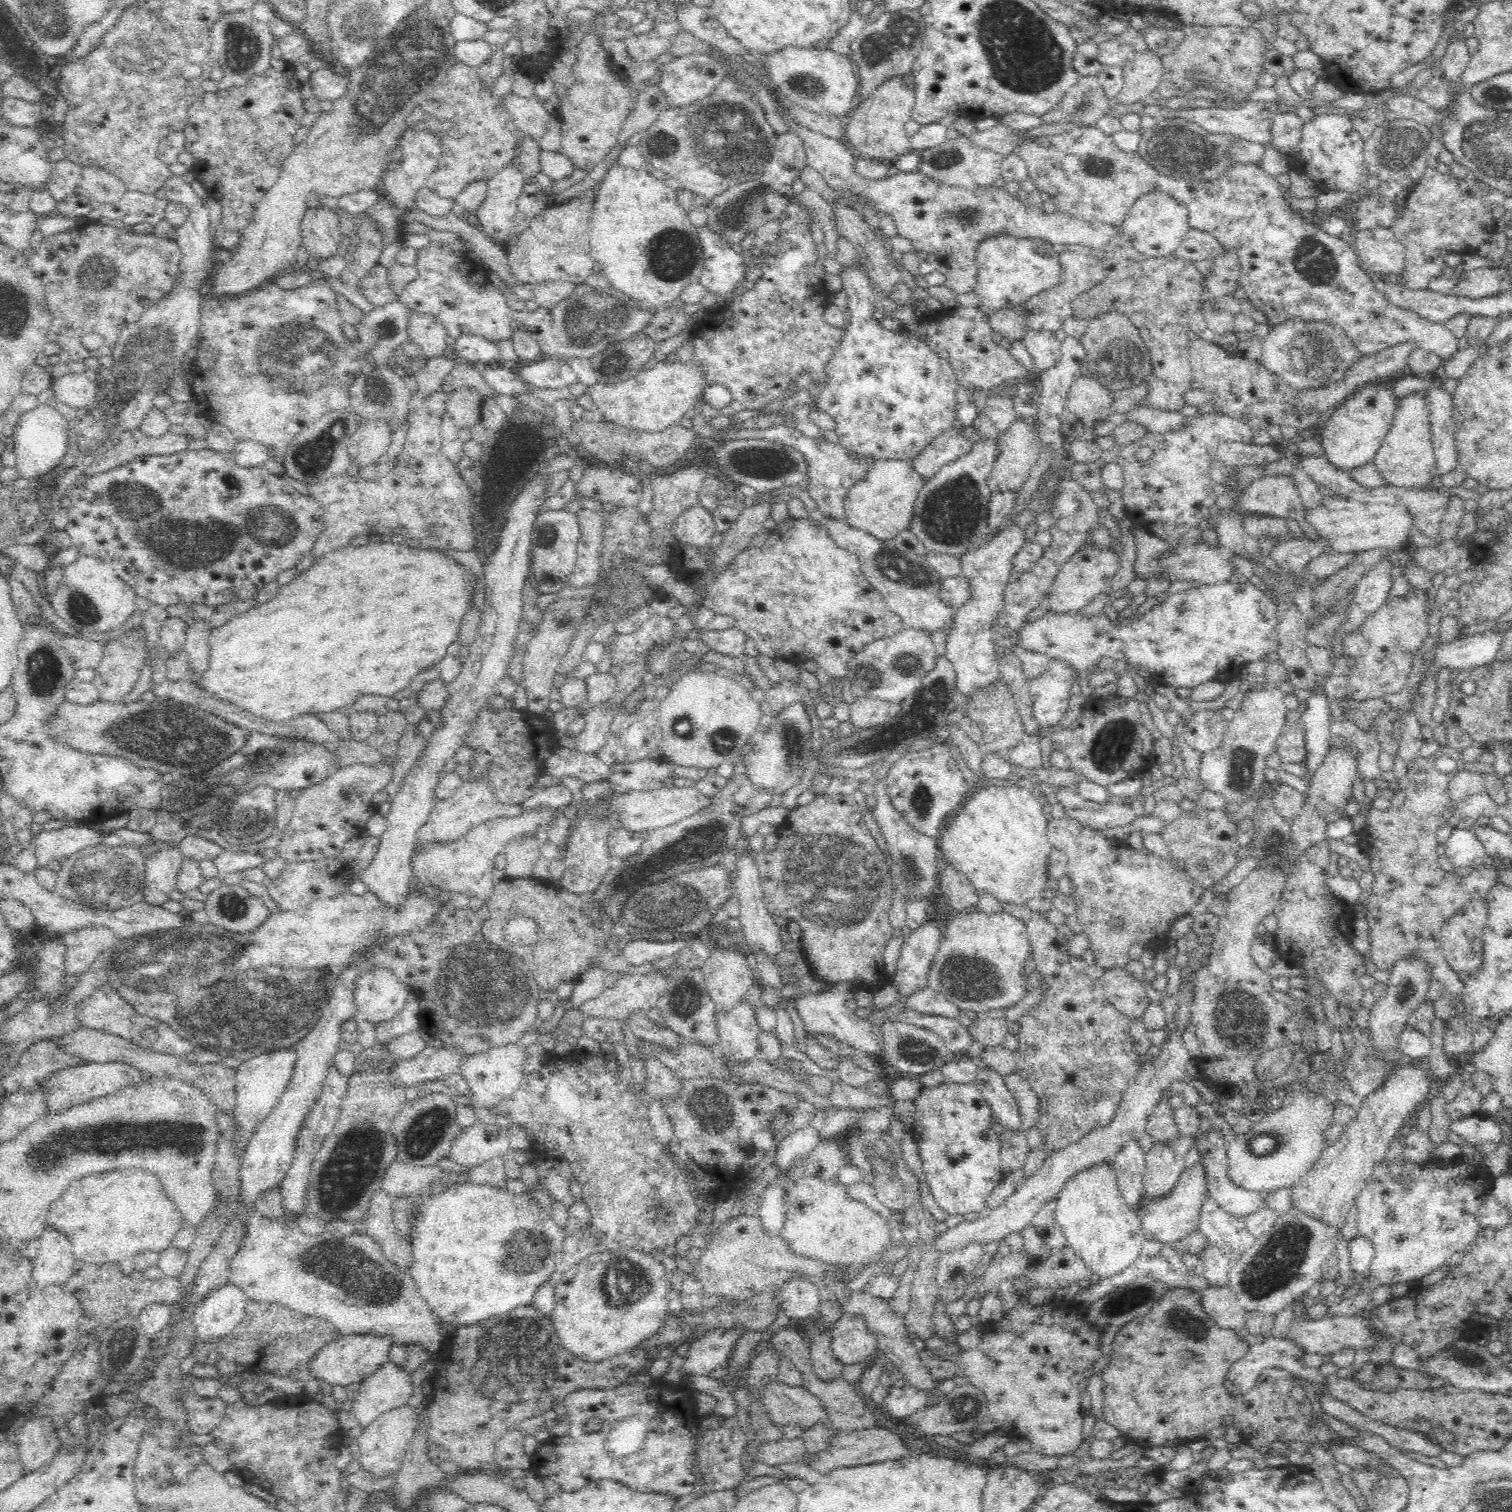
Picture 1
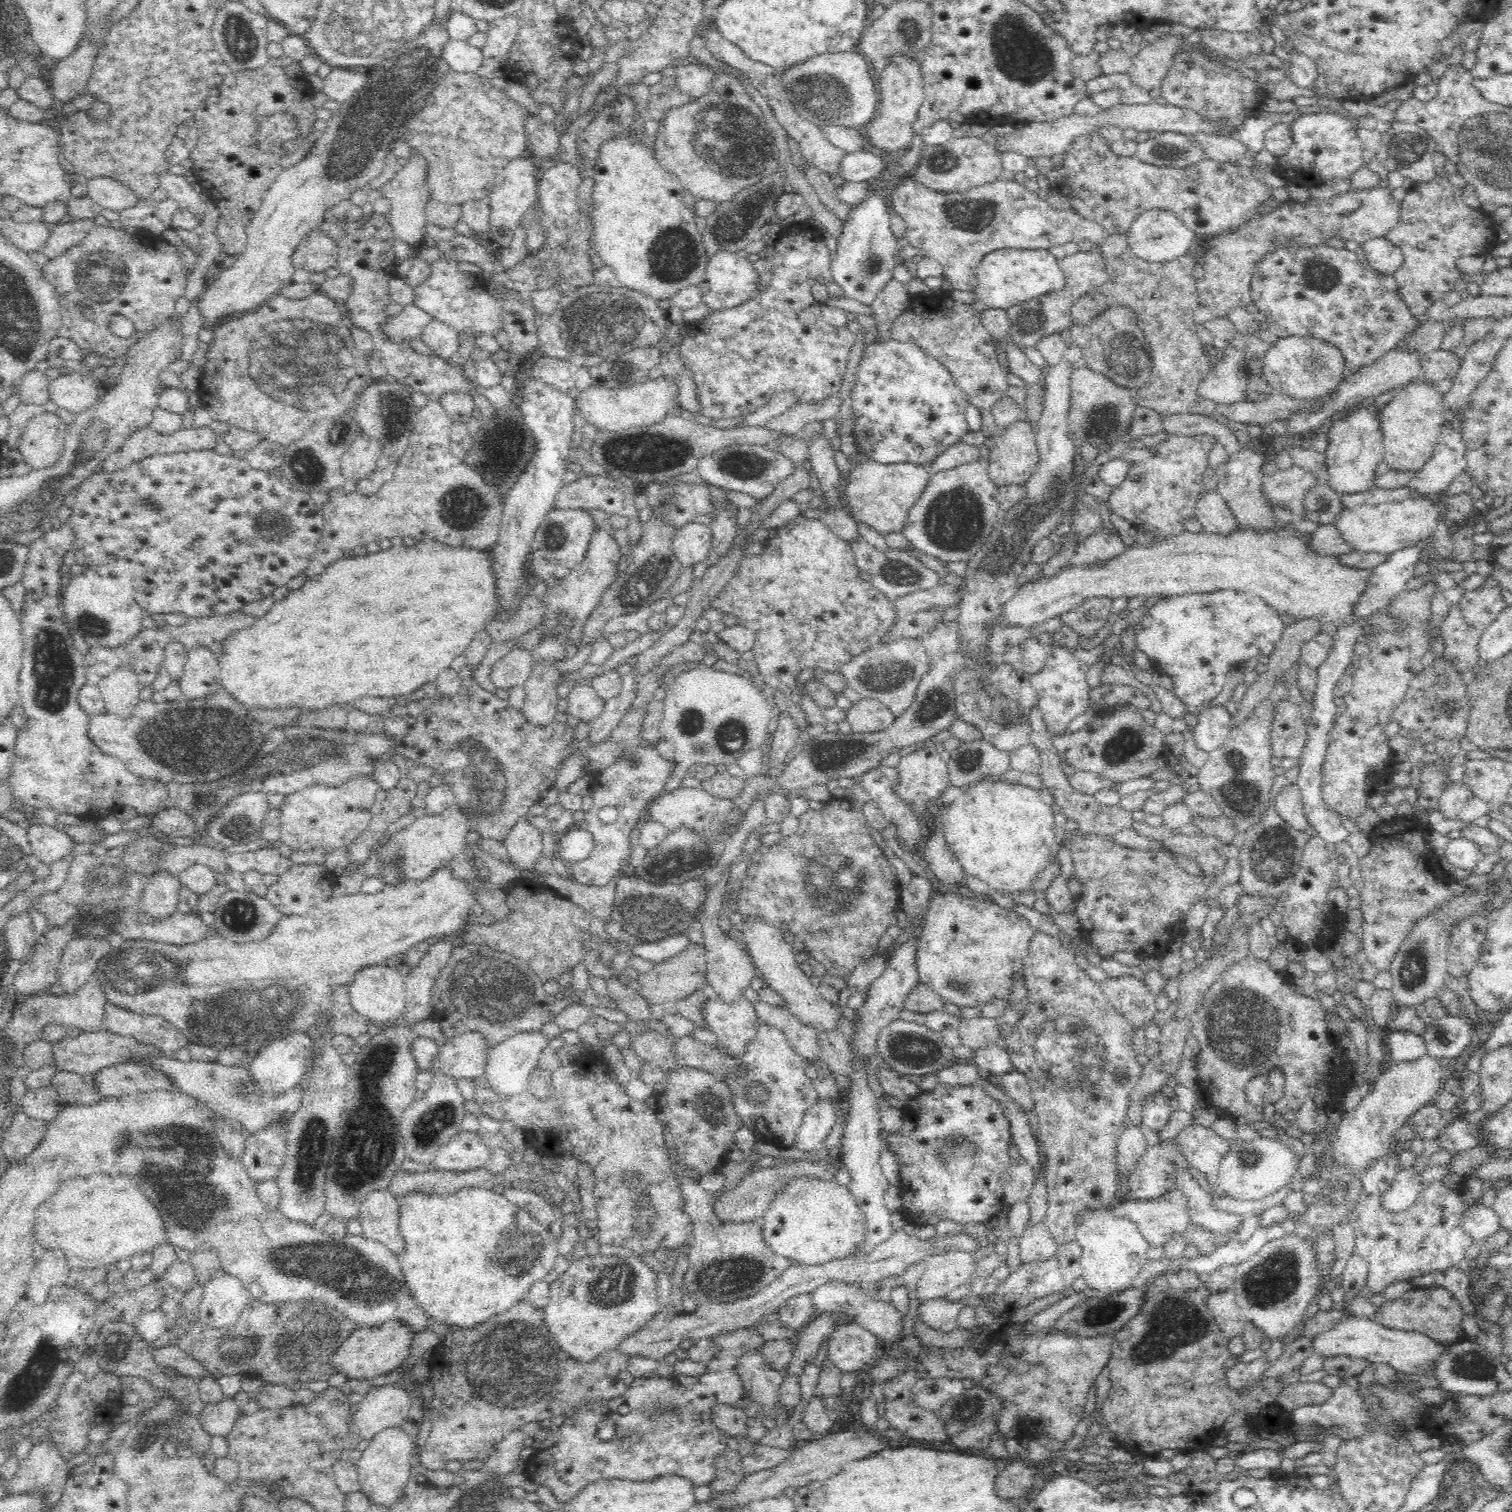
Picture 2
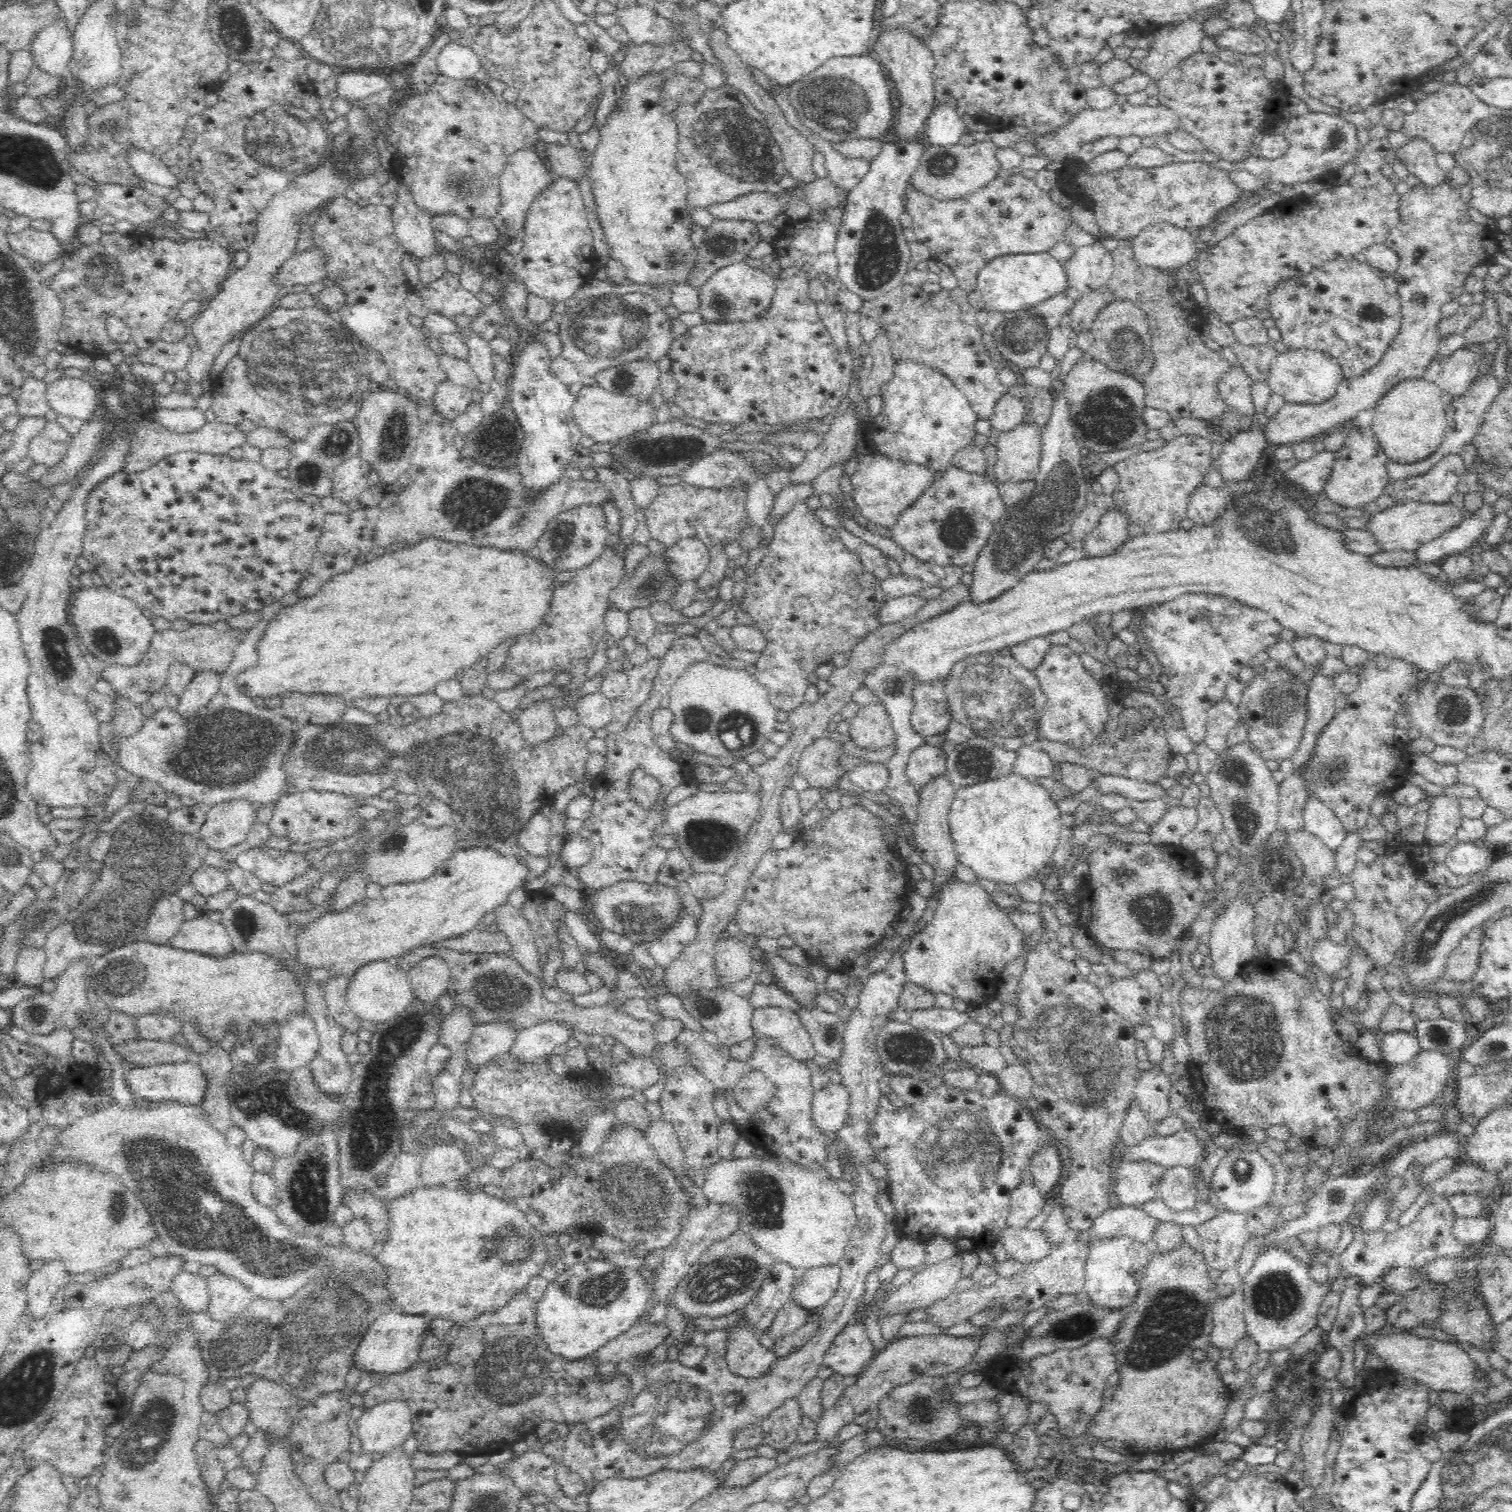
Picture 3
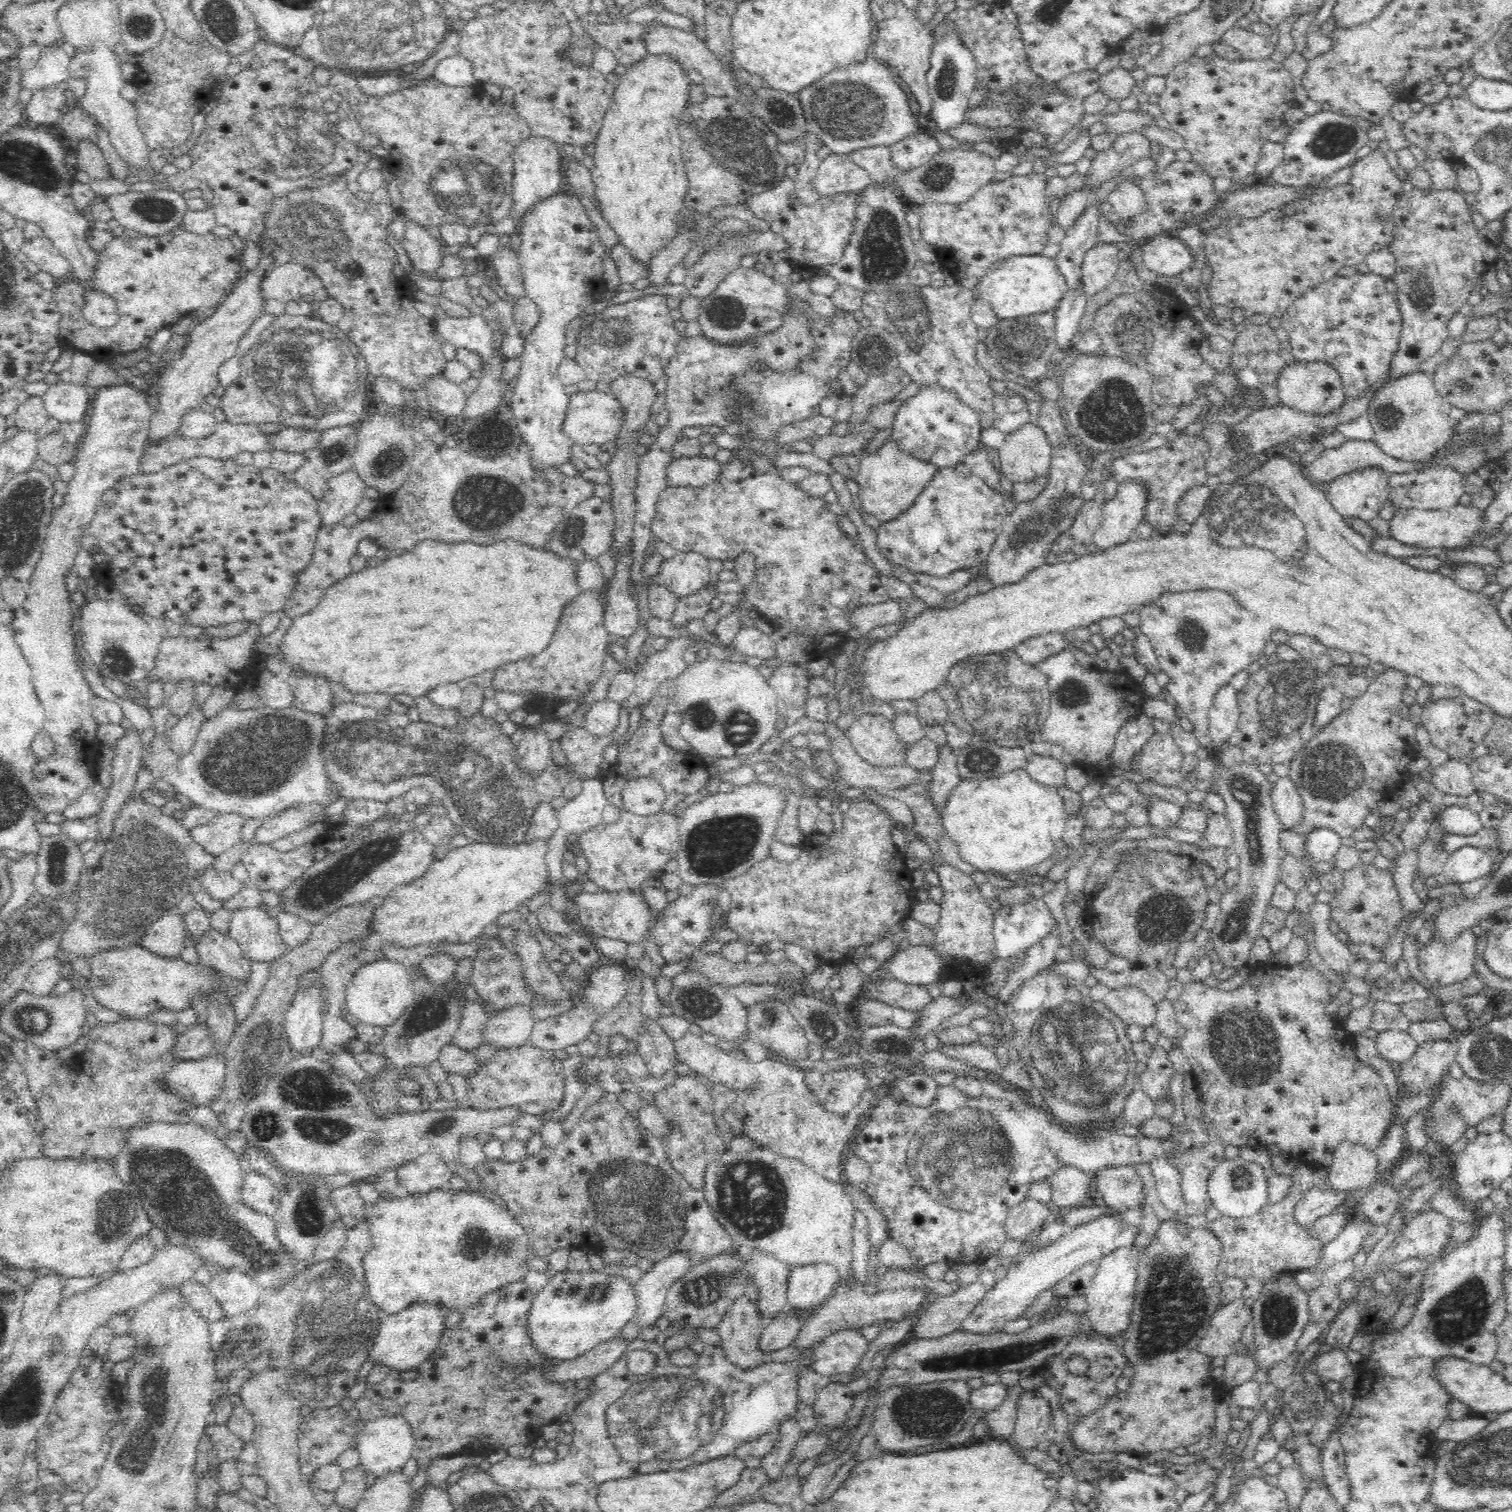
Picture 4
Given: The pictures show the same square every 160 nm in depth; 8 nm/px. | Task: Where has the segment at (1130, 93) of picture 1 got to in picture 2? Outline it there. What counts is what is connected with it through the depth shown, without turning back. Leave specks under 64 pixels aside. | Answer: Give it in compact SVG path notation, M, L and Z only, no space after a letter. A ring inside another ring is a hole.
M1164 35L1162 40L1140 47L1140 52L1133 58L1132 67L1127 70L1130 86L1138 86L1149 93L1158 92L1181 44L1184 43L1180 37Z

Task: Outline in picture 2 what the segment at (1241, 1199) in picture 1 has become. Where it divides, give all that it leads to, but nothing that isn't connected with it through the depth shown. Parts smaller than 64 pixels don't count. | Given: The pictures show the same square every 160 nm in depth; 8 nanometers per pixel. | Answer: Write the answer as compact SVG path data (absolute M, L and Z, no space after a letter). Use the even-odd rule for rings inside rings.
M1192 1124L1174 1140L1182 1147L1183 1155L1187 1157L1190 1166L1198 1168L1205 1175L1215 1198L1229 1195L1220 1184L1219 1166L1233 1139L1222 1138L1211 1127Z

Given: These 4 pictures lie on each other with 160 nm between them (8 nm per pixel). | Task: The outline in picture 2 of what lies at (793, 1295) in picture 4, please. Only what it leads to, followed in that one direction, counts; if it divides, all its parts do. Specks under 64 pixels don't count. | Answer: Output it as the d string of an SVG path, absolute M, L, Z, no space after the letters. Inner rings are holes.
M829 1282L819 1286L813 1292L815 1310L818 1314L834 1314L837 1316L854 1316L856 1324L876 1335L877 1340L885 1342L885 1349L902 1338L904 1330L904 1314L898 1311L889 1300L876 1300L871 1297L867 1286L848 1283Z

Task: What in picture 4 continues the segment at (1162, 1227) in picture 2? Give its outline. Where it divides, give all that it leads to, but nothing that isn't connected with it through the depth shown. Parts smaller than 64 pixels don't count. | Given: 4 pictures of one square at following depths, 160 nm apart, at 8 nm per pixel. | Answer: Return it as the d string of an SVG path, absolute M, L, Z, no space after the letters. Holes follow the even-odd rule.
M1105 1211L1100 1217L1077 1226L1056 1244L1024 1256L1018 1264L1012 1264L1005 1277L988 1289L986 1298L976 1305L966 1320L963 1320L961 1330L986 1334L992 1330L1000 1331L1006 1322L1019 1318L1041 1292L1052 1288L1060 1278L1068 1276L1074 1268L1086 1262L1098 1261L1102 1255L1112 1252L1115 1248L1134 1245L1139 1234L1138 1230L1141 1230L1140 1224L1133 1223L1130 1226L1128 1222L1124 1222L1122 1213L1113 1211Z

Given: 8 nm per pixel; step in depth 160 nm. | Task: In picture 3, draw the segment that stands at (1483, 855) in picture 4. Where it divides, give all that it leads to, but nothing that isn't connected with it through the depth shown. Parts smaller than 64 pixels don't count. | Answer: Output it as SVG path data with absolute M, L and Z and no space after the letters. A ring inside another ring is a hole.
M1461 841L1450 844L1450 851L1445 858L1448 868L1460 876L1478 872L1480 868L1487 866L1489 861L1492 861L1491 849L1480 844Z

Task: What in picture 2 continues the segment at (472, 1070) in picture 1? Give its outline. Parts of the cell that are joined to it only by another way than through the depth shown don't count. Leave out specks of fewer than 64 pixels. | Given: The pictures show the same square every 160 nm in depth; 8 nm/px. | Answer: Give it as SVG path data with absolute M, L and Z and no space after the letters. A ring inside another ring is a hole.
M526 1031L511 1036L500 1044L493 1045L486 1054L482 1078L495 1095L520 1095L529 1086L530 1074L537 1068L538 1059L549 1041L540 1031Z

